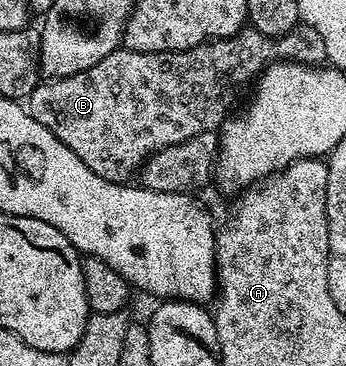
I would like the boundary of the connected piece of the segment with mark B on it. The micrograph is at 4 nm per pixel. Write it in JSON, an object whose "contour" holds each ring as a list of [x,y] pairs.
{"contour":[[[251,25],[233,35],[231,39],[217,39],[185,51],[163,51],[162,53],[142,53],[117,49],[110,57],[102,57],[98,65],[82,69],[70,77],[37,83],[26,100],[29,113],[46,125],[74,157],[86,164],[86,169],[94,169],[98,177],[111,183],[128,183],[144,166],[144,162],[156,151],[161,151],[182,141],[190,141],[207,131],[216,131],[229,118],[236,91],[243,83],[251,84],[270,61],[291,61],[305,65],[320,65],[327,60],[326,44],[314,29],[298,26],[281,39],[267,39]]]}

